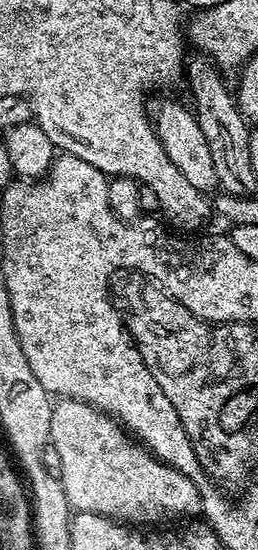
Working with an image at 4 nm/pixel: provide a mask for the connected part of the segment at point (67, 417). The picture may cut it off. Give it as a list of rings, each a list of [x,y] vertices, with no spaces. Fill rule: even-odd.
[[[59,397],[53,403],[51,412],[49,445],[60,458],[60,479],[71,511],[79,514],[102,514],[123,524],[166,524],[169,523],[166,522],[169,518],[182,518],[185,514],[198,516],[202,513],[202,497],[196,484],[192,484],[188,476],[151,454],[141,442],[127,433],[117,417],[97,410],[95,406],[89,406],[75,398]]]

